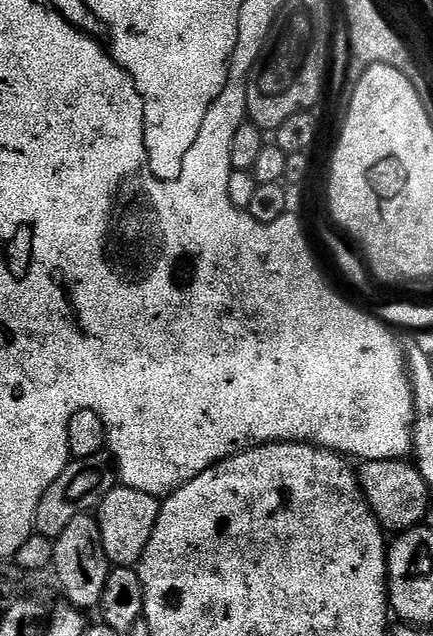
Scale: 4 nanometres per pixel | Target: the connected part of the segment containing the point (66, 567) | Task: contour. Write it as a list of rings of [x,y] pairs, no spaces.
[[[92,513],[80,514],[53,542],[52,573],[57,573],[57,582],[65,593],[64,601],[82,611],[96,611],[101,604],[103,588],[111,569],[109,557],[103,552],[101,523]]]

